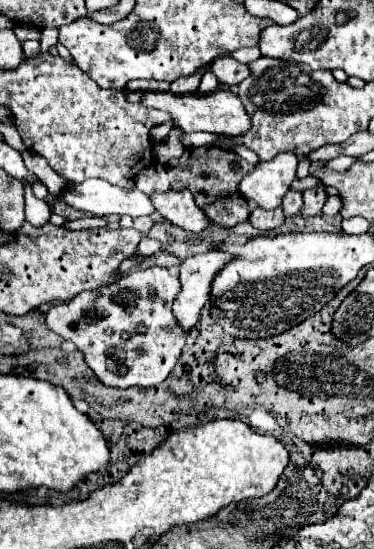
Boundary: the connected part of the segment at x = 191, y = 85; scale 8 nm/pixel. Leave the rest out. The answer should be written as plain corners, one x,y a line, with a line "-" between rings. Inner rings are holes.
202,70
198,74
190,76
190,78
180,78
180,80
170,84
170,92
172,94
192,94
192,92
196,92
200,78
202,78

